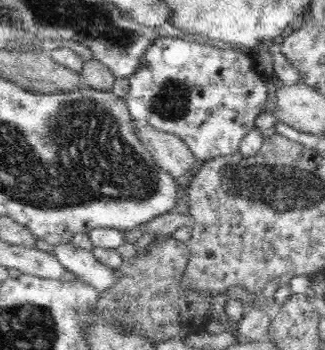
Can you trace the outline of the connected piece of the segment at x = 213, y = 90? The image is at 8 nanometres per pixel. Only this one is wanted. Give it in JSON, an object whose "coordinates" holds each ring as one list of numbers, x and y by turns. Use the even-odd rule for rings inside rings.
{"coordinates":[[157,35,142,56,138,70,127,78,130,89,124,101,132,119,139,124,145,121,157,130,179,136,199,164,237,152,241,140,255,129,254,118,269,108,267,78,257,69,257,55,234,48,217,49,184,37]]}

